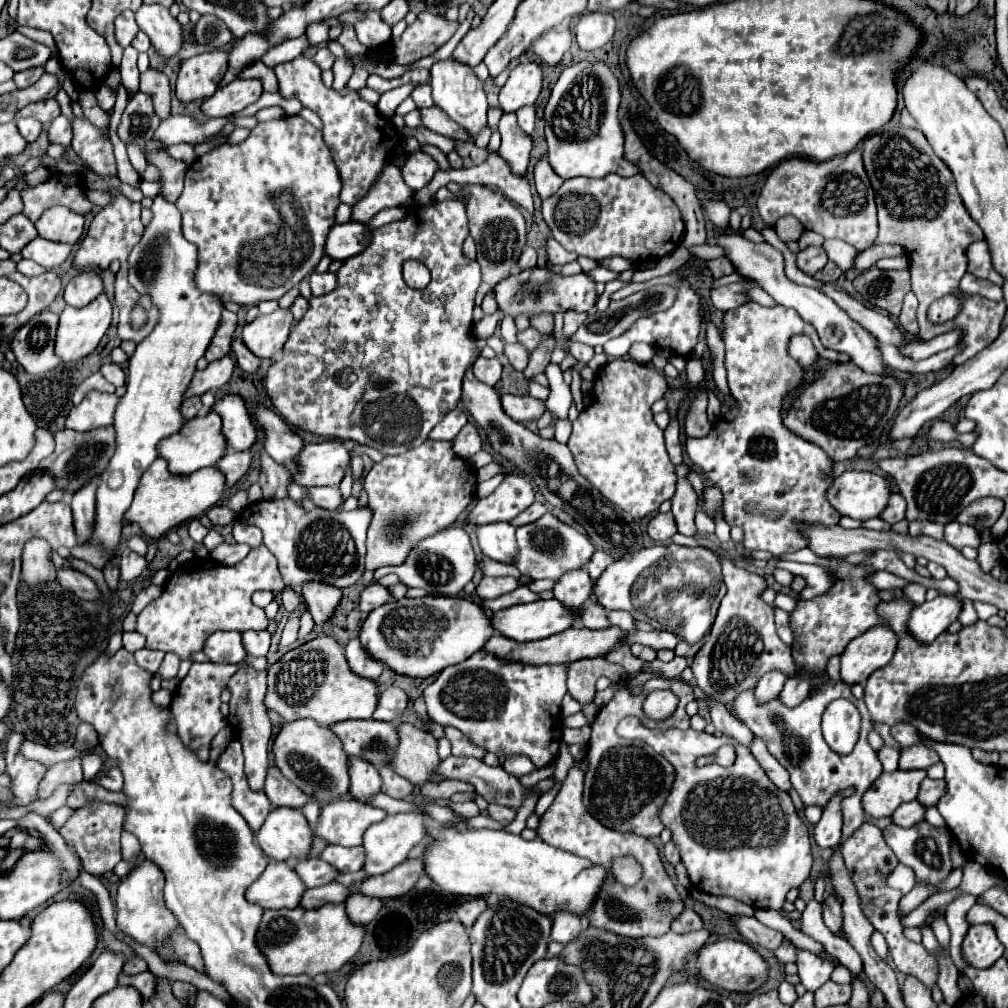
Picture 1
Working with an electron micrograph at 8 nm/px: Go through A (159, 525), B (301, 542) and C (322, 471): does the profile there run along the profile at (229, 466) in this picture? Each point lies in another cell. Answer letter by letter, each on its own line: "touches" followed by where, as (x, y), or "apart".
A: touches (223, 475)
B: apart
C: apart

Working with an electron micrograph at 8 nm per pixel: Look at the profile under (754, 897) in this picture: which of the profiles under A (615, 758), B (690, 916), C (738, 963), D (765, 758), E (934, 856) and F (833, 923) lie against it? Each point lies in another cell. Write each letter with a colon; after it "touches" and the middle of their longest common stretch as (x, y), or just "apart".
A: touches (654, 750)
B: apart
C: apart
D: touches (766, 773)
E: apart
F: apart

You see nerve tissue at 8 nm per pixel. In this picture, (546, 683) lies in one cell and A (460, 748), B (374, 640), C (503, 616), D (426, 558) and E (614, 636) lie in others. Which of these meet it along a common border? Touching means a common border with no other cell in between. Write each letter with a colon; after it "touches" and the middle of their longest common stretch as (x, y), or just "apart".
A: touches (466, 737)
B: touches (460, 661)
C: apart
D: apart
E: touches (522, 661)

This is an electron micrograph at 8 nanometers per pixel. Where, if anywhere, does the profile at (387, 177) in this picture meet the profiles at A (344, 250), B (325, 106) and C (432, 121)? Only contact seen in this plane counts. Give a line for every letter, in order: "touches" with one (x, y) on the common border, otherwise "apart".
A: touches (358, 221)
B: touches (371, 184)
C: apart

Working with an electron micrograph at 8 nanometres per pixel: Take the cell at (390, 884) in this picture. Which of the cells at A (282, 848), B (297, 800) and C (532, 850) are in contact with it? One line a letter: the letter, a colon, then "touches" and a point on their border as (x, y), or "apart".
A: apart
B: apart
C: touches (424, 864)

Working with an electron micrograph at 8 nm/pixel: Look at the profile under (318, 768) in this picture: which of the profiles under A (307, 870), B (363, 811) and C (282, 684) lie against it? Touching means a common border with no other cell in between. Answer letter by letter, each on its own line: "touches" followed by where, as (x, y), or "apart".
A: apart
B: touches (330, 801)
C: touches (309, 718)

